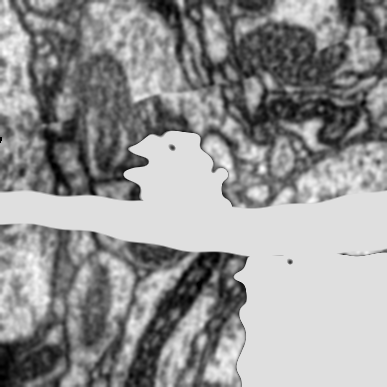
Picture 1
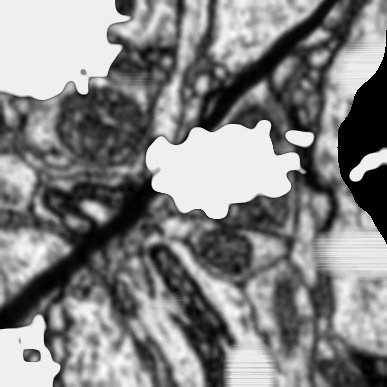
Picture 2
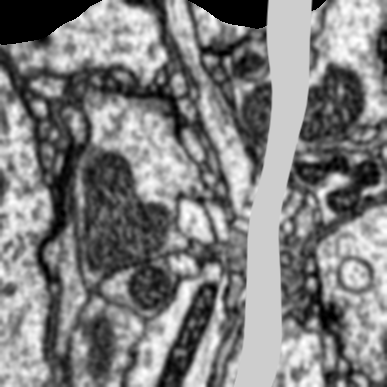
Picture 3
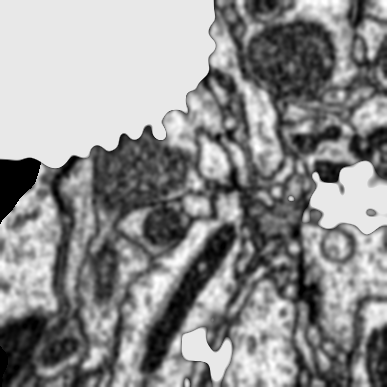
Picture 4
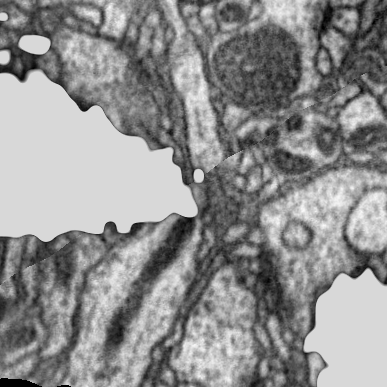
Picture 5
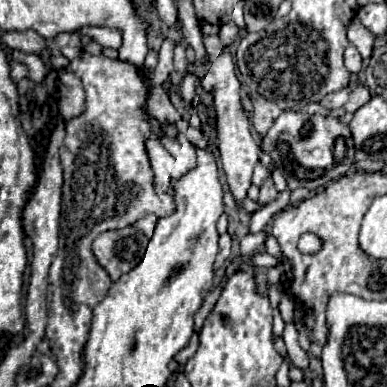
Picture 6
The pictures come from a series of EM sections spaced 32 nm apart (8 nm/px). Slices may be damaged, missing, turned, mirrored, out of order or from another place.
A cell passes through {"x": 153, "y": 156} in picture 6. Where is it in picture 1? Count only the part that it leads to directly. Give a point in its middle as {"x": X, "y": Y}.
{"x": 215, "y": 151}

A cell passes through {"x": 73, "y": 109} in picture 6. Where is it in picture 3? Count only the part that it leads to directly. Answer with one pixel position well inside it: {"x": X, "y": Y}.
{"x": 75, "y": 119}

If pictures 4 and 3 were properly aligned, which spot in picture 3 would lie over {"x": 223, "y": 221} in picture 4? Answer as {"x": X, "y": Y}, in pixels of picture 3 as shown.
{"x": 207, "y": 276}

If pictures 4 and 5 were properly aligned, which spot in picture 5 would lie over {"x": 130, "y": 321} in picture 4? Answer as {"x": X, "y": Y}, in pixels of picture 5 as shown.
{"x": 89, "y": 310}

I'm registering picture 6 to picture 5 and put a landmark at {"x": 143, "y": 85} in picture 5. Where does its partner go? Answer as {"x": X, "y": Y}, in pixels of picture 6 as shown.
{"x": 164, "y": 108}

